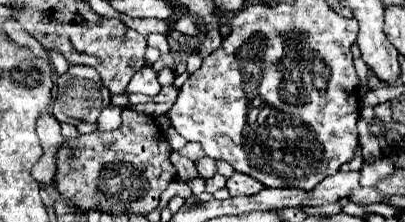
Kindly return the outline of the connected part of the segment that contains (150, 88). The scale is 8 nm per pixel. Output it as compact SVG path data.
M142 67L134 77L132 81L128 83L128 89L126 89L126 95L132 95L132 93L144 93L144 95L158 95L160 93L160 83L156 79L156 71L152 67Z

